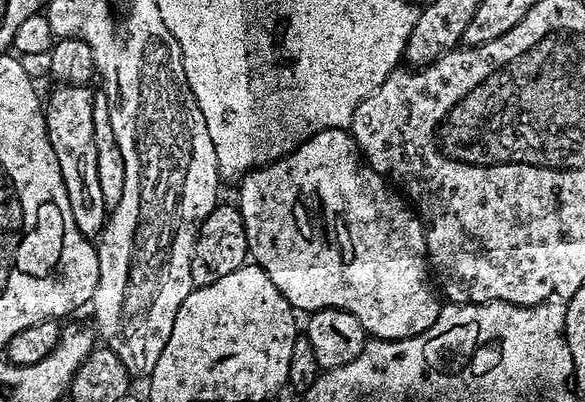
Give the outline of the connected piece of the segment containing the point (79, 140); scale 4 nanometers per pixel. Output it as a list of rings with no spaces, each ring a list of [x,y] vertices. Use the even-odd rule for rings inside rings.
[[[62,84],[54,89],[43,104],[51,150],[55,150],[55,158],[59,158],[59,170],[63,174],[67,202],[71,202],[71,215],[75,218],[75,226],[79,226],[79,234],[97,238],[104,230],[105,221],[111,210],[103,202],[103,190],[99,187],[93,109],[95,92],[94,89],[91,90],[92,87],[80,84]]]

